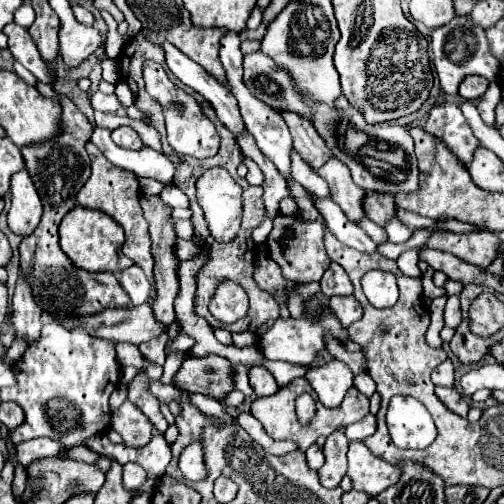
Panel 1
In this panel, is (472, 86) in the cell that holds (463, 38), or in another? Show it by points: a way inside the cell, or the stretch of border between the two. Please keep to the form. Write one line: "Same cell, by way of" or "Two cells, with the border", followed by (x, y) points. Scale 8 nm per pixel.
Two cells, with the border (457, 97), (458, 87), (466, 77), (479, 75), (488, 79), (489, 82)

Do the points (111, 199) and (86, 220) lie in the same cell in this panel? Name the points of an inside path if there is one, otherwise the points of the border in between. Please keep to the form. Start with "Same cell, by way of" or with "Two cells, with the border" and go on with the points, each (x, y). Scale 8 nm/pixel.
Two cells, with the border (77, 204), (86, 209), (106, 213), (106, 215), (112, 217), (116, 223), (119, 223), (124, 228), (125, 243), (123, 244), (122, 251), (135, 264)

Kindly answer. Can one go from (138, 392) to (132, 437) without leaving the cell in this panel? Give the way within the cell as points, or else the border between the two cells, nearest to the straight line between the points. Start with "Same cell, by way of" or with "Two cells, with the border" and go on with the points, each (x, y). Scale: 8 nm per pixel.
Two cells, with the border (128, 399), (148, 417), (149, 422), (152, 422), (152, 425), (155, 427), (155, 431)

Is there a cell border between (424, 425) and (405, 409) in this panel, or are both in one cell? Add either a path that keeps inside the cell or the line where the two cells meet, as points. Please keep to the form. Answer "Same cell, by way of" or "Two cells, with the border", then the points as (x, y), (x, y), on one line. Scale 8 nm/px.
Same cell, by way of (416, 420)

